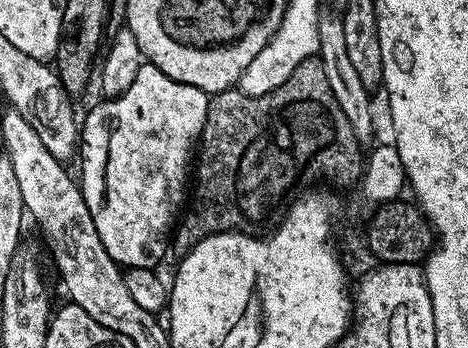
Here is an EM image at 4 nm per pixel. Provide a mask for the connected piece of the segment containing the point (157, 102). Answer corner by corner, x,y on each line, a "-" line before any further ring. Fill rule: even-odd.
145,62
141,66
141,70
137,70
137,78
133,78
133,86
129,86
129,90
125,90
120,96
100,99
100,104
87,117
82,117
81,156
83,152
83,180
81,176
81,187
83,189
83,197
85,198
85,206
89,206
89,214
93,218
93,226
97,226
97,234
101,234
101,242
105,246
105,250
109,250
109,258
113,258
115,263
124,269
155,268
158,265
158,260
166,254
167,248
169,252
168,240
172,235
173,225
176,223
177,217
184,207
183,195
186,192
188,195
189,192
187,163
190,160
192,163
193,153
196,151
197,145
200,143
203,135
203,123
207,117
208,99
208,93
203,92
197,86
179,84
173,78
169,78
169,74
157,70
157,66

